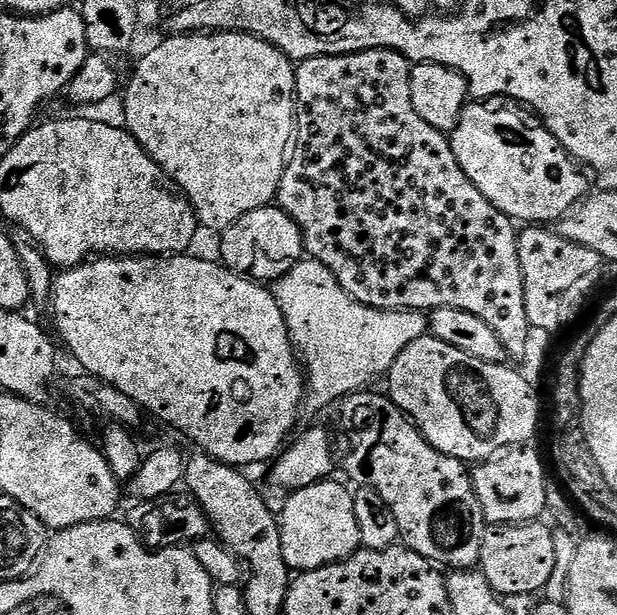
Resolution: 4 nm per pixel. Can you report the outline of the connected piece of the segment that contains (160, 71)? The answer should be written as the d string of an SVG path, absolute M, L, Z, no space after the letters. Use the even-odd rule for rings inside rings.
M193 32L190 36L174 36L169 35L168 40L161 42L157 48L152 48L144 57L140 60L140 65L132 72L132 81L127 81L126 87L123 89L122 97L124 96L124 120L123 123L126 125L127 131L131 132L132 136L139 144L144 147L150 154L152 161L156 163L159 168L164 169L164 173L170 177L174 183L181 188L186 195L188 195L188 201L194 206L196 211L196 218L201 229L209 228L214 234L221 234L224 232L232 223L238 222L243 215L250 214L251 211L258 210L259 207L266 207L271 205L276 199L276 191L278 186L282 182L282 174L284 173L284 165L290 155L290 145L294 140L294 125L296 122L296 68L294 67L293 61L289 60L284 53L279 52L278 49L273 46L270 42L266 42L262 38L257 36L251 36L250 34L242 34L241 32Z

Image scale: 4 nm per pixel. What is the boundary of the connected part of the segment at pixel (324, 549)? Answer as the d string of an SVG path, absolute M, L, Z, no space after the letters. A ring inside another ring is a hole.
M329 478L299 488L285 499L284 509L278 514L282 558L286 558L293 573L309 572L327 564L337 564L339 560L358 551L361 542L352 498L351 491L347 492L336 478Z

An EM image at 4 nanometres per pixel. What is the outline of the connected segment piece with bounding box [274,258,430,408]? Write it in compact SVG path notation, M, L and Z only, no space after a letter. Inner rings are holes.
M311 258L296 261L288 273L276 280L274 295L304 370L307 403L316 408L335 405L345 396L367 389L375 376L383 377L390 371L398 354L410 342L430 332L430 320L425 313L368 308L346 294L338 278L322 262Z

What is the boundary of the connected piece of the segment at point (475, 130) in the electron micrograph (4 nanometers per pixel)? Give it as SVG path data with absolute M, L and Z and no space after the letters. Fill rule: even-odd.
M488 102L464 105L458 126L450 134L458 166L462 166L466 178L478 186L480 193L513 222L525 220L523 223L528 226L559 222L589 195L585 169L547 128L535 128L518 113L492 106Z

